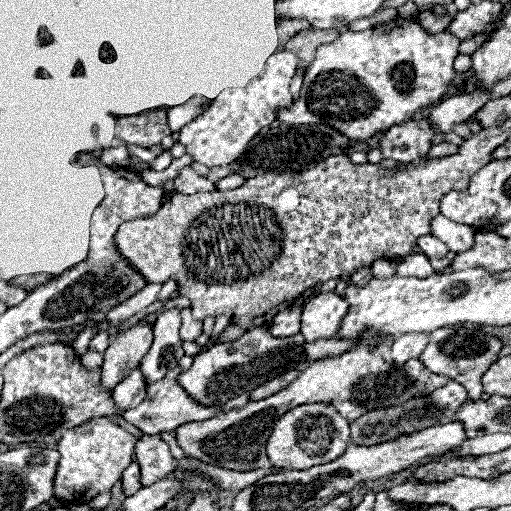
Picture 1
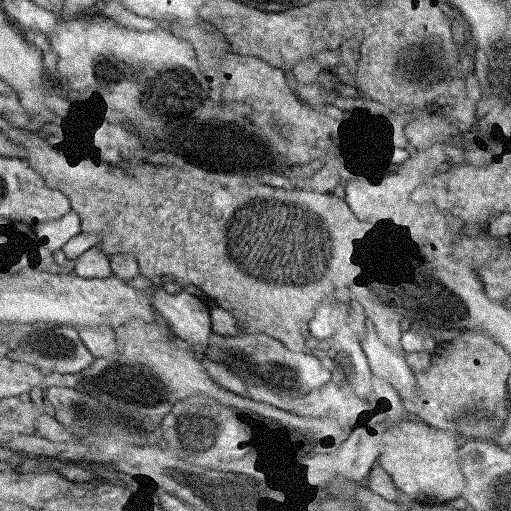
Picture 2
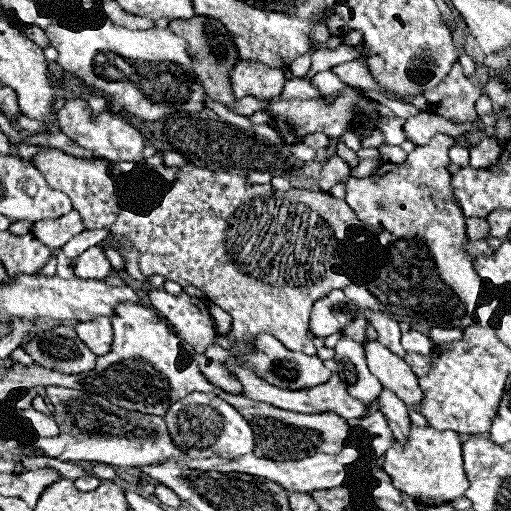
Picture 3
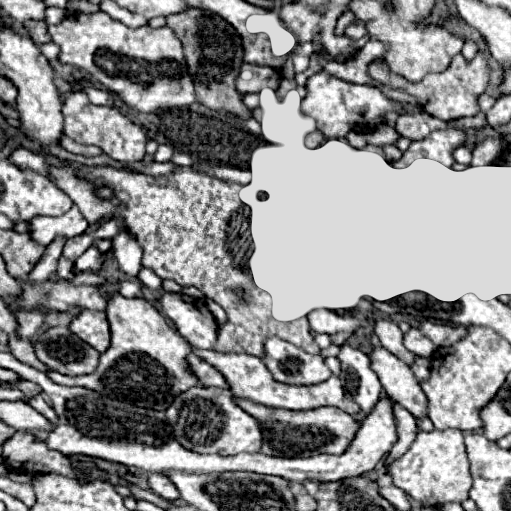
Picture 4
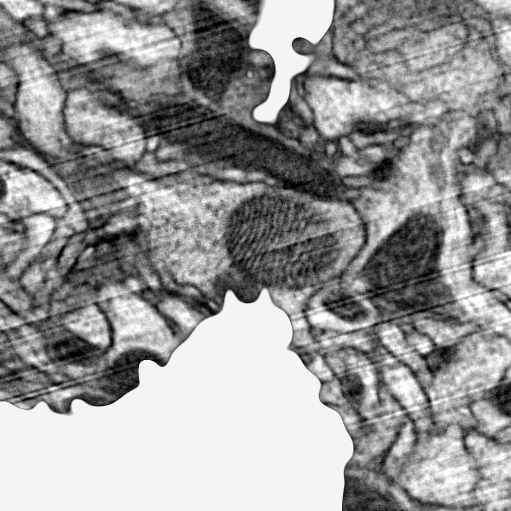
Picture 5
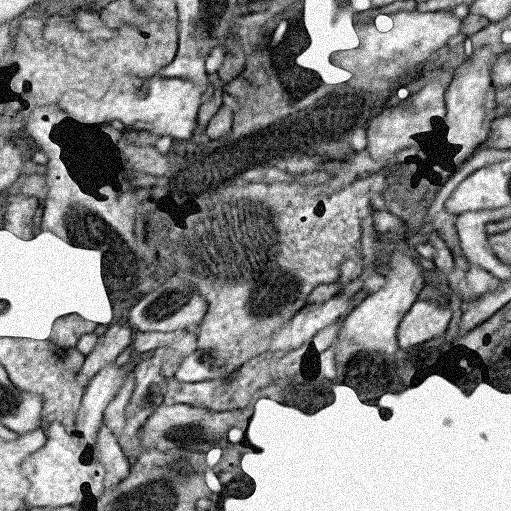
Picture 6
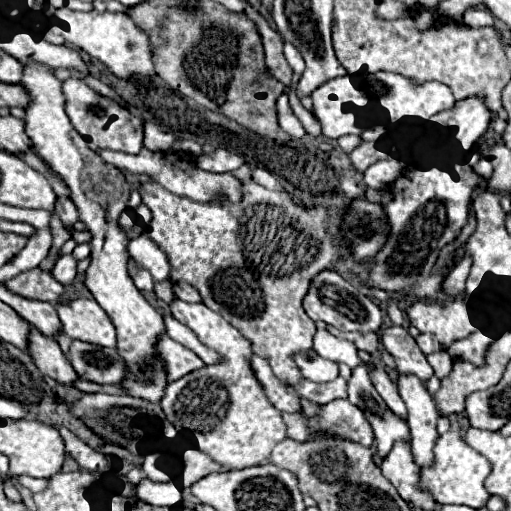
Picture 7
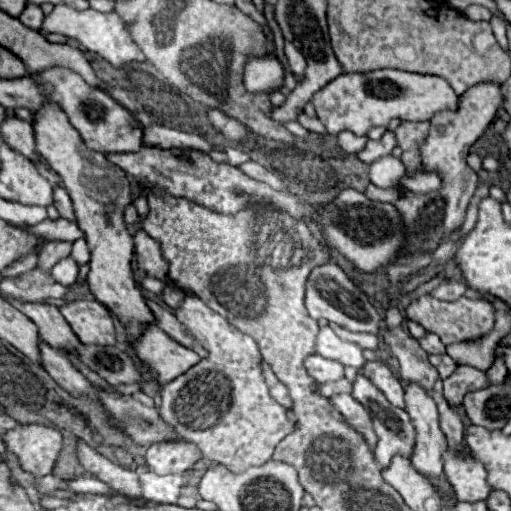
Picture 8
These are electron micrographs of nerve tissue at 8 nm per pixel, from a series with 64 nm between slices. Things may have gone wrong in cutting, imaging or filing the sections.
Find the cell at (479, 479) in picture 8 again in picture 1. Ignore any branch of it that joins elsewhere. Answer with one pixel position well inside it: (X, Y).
(92, 457)

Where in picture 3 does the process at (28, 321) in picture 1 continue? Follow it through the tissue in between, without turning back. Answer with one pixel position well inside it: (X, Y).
(418, 267)

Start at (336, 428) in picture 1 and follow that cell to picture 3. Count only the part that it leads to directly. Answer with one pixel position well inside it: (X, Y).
(203, 426)

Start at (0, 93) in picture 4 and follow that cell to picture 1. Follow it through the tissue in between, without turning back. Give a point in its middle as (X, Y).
(496, 111)

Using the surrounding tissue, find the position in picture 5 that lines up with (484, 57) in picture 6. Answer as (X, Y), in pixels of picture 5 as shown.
(26, 57)

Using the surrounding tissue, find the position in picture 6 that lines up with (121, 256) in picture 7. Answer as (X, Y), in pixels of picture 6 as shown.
(389, 256)

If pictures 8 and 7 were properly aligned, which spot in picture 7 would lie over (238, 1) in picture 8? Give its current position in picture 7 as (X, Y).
(238, 1)

